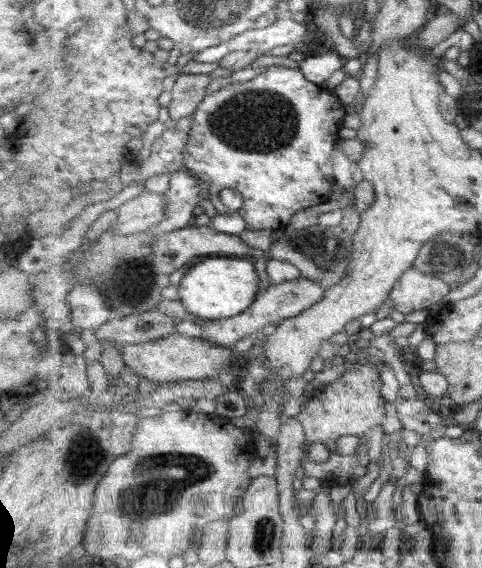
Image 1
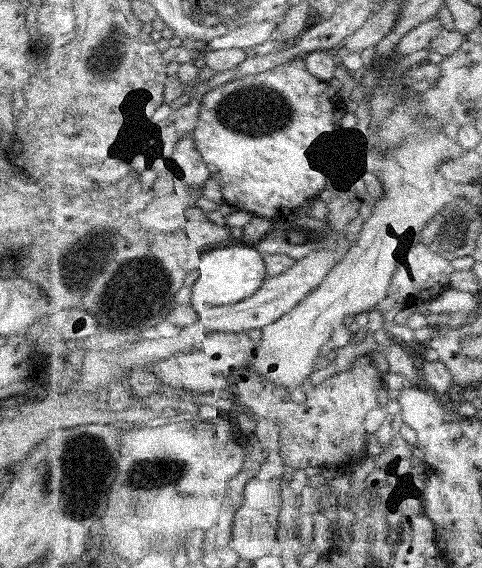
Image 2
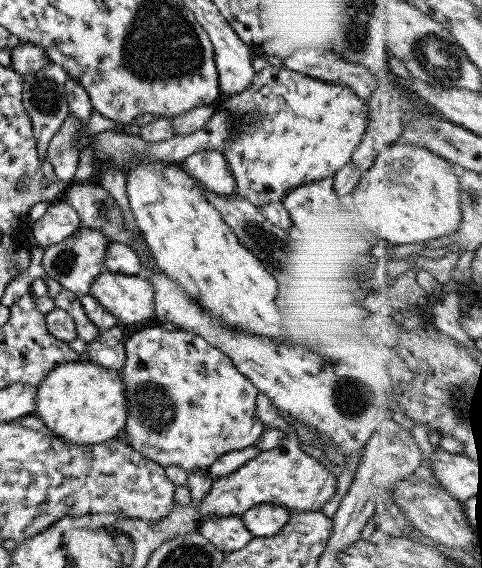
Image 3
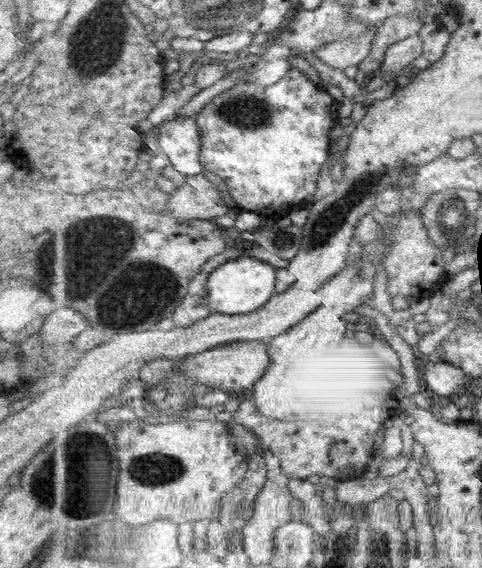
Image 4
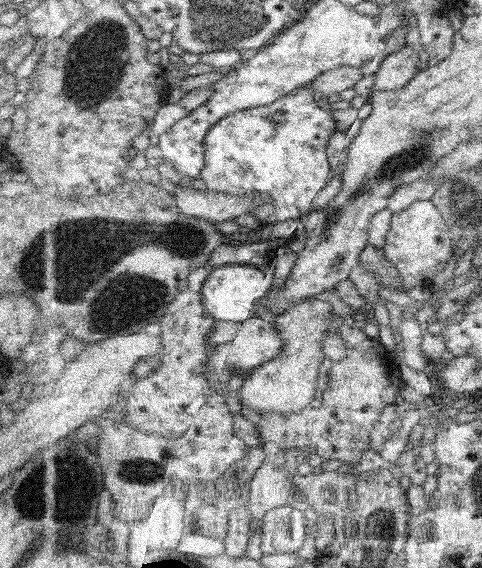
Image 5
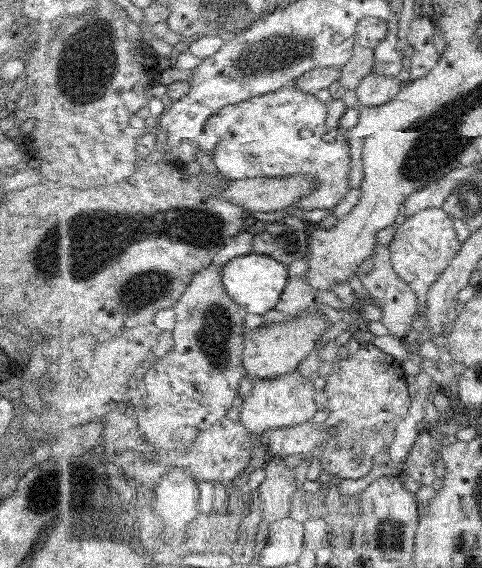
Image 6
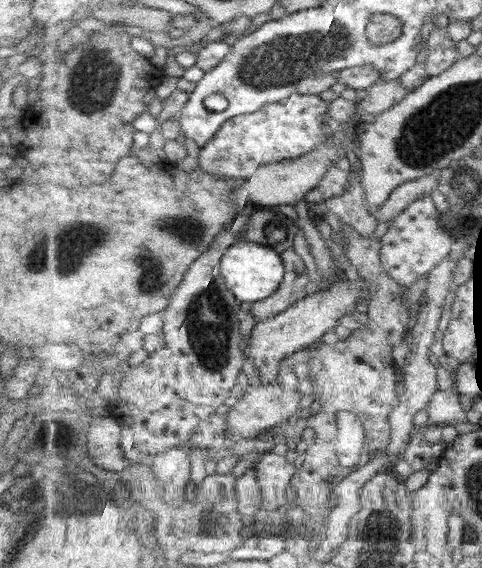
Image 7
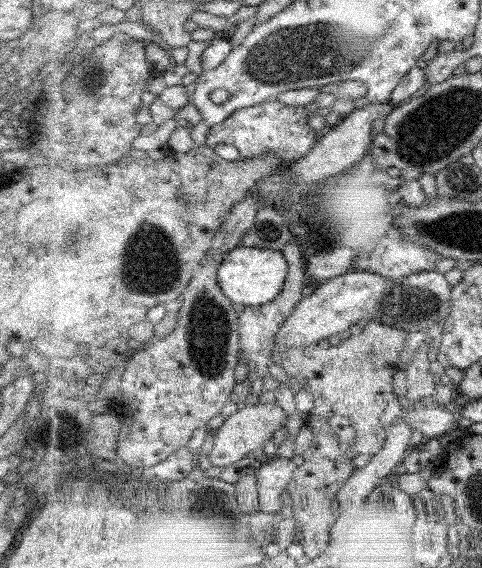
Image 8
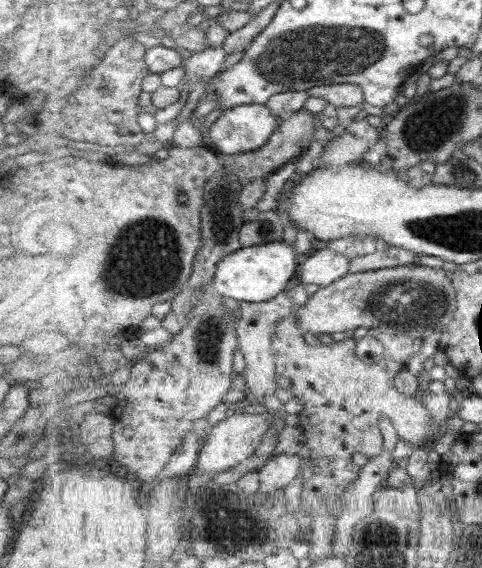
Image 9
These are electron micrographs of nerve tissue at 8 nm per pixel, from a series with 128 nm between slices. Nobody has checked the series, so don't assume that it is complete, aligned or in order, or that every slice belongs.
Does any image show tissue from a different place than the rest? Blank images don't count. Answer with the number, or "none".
3

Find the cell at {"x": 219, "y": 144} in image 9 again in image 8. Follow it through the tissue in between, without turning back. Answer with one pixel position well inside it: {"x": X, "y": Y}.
{"x": 269, "y": 128}

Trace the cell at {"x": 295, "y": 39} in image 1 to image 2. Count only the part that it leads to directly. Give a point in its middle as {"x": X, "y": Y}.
{"x": 257, "y": 33}

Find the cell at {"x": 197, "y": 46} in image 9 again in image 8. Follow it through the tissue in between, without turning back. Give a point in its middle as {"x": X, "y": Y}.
{"x": 168, "y": 18}

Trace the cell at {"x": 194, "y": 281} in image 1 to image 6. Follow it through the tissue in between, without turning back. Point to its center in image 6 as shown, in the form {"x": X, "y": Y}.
{"x": 257, "y": 282}

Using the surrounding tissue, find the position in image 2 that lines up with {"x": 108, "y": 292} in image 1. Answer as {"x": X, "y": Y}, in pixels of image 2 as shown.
{"x": 109, "y": 300}

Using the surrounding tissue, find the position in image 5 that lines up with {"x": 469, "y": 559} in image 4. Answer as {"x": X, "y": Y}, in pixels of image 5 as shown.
{"x": 468, "y": 543}

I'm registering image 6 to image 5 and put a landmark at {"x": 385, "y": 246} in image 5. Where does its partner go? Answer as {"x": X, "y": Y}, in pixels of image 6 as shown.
{"x": 392, "y": 258}

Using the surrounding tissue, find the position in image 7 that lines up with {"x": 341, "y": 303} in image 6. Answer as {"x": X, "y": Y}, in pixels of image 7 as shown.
{"x": 333, "y": 295}

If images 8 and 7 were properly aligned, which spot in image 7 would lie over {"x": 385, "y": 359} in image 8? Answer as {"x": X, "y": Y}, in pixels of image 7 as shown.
{"x": 388, "y": 352}

